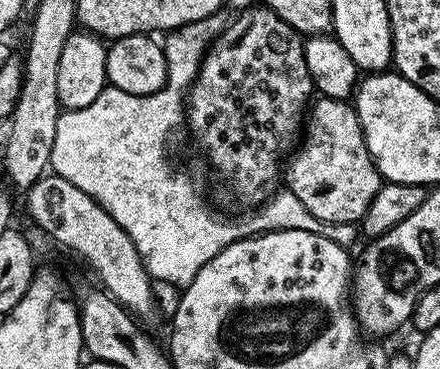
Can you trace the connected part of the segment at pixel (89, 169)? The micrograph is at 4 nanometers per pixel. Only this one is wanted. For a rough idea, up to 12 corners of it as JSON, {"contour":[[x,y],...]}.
{"contour":[[207,22],[164,41],[166,82],[59,112],[53,176],[185,287],[224,247],[326,233],[289,187],[214,217],[166,144]]}

